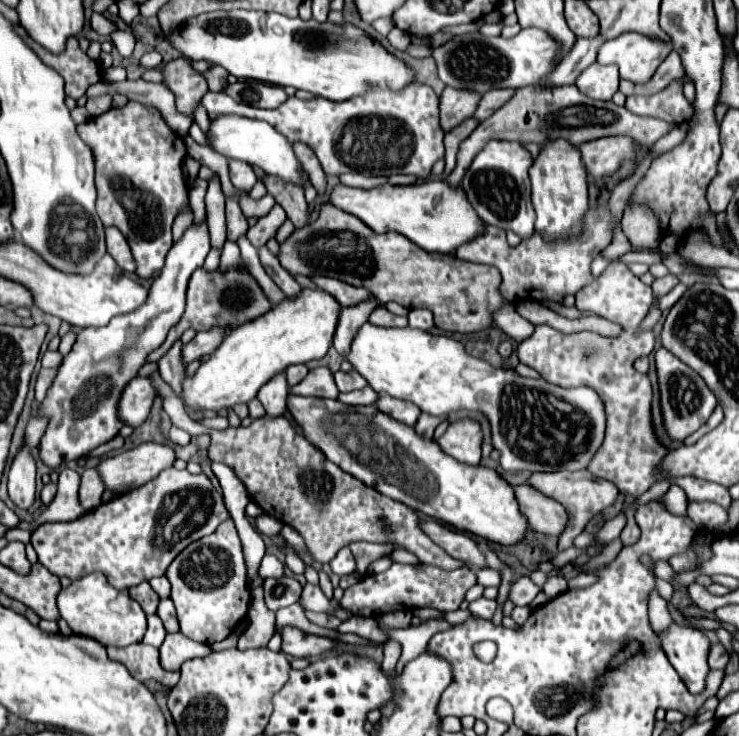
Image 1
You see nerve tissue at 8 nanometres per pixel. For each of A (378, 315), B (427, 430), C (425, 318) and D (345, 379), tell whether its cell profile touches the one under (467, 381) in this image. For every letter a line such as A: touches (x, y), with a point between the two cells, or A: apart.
A: touches (387, 326)
B: touches (435, 415)
C: touches (418, 328)
D: touches (361, 375)

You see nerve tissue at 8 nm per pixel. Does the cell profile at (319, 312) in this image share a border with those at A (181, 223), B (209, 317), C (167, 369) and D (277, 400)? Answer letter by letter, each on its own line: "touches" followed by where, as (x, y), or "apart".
A: apart
B: touches (253, 319)
C: touches (182, 386)
D: touches (267, 381)

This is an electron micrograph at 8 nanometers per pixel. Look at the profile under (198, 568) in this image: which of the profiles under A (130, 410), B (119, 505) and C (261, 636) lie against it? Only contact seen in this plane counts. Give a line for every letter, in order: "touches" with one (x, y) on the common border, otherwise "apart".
A: apart
B: touches (192, 543)
C: touches (249, 604)

